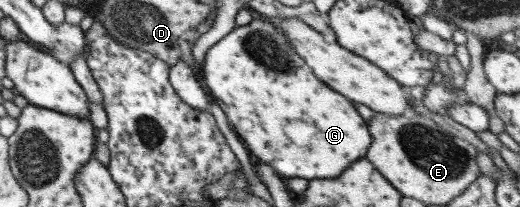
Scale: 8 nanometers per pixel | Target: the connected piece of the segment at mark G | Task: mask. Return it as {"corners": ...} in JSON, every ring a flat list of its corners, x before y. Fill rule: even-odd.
{"corners":[[253,20,248,25,234,28,216,45,212,45,206,53,202,82,214,101,224,109,233,131,244,139,243,144,250,149,249,153,274,167,274,171,284,177,338,177,352,161,364,157,370,147,372,137,366,121,358,115,354,105,316,79,281,29,270,22]]}

